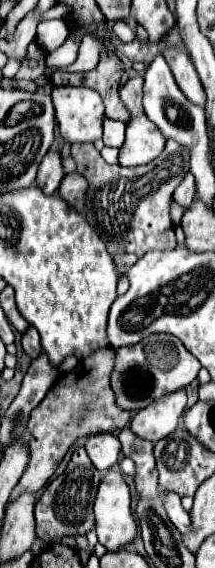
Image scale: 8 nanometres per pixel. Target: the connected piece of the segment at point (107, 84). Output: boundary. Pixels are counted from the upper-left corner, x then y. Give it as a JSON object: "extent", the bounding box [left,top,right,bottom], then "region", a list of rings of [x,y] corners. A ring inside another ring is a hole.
{"extent":[50,51,128,123],"region":[[[104,51],[100,55],[100,63],[94,71],[88,71],[88,73],[56,71],[56,73],[52,73],[50,79],[54,85],[84,85],[84,87],[96,89],[104,99],[106,117],[128,123],[128,111],[118,97],[122,73],[124,73],[122,61],[114,55],[114,51]]]}

